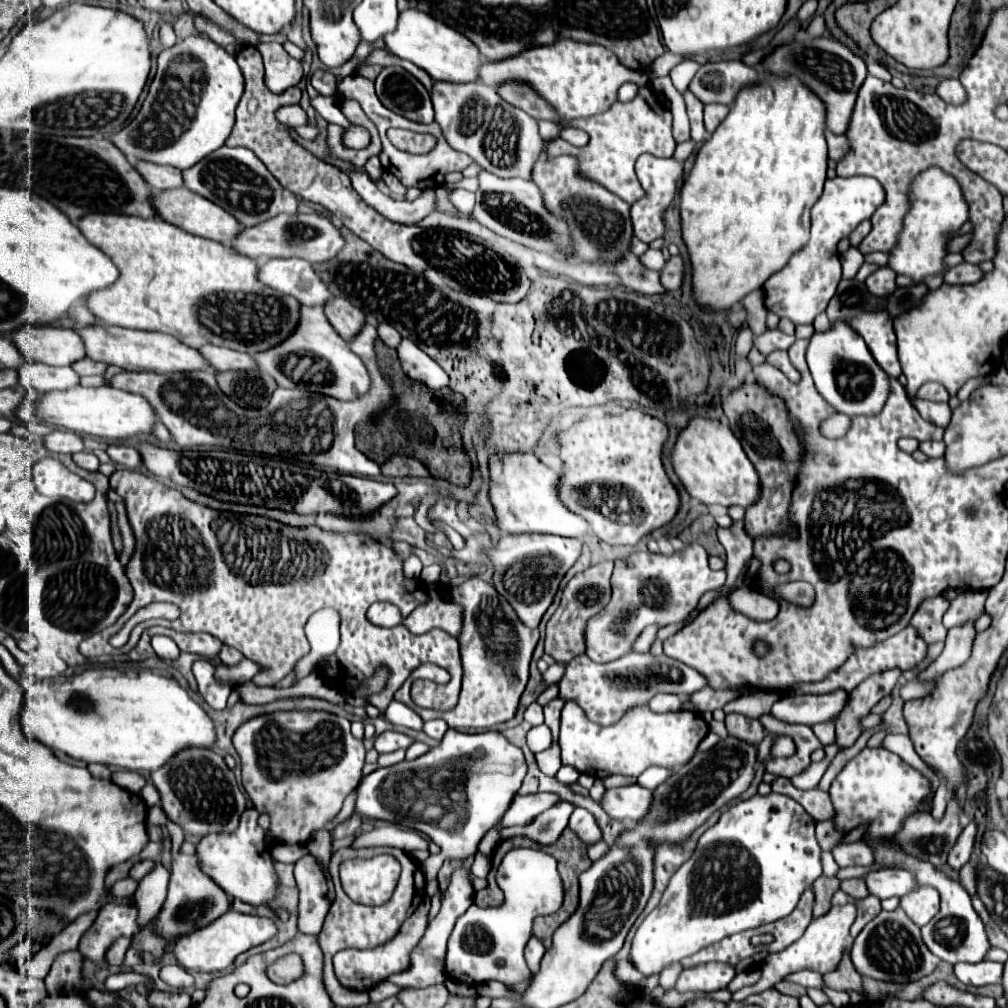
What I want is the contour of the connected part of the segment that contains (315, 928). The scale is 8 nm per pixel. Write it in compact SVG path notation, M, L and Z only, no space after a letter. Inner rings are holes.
M307 855L296 861L294 866L294 876L298 889L300 889L300 905L298 905L298 931L300 933L310 933L310 935L318 935L322 929L322 921L326 919L326 913L330 911L330 899L328 895L328 885L326 885L326 877L318 865L318 861L313 856Z

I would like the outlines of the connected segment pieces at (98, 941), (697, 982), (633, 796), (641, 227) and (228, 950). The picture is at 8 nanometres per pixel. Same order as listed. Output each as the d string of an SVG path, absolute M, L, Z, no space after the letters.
M104 905L92 923L92 927L84 933L80 939L80 953L94 961L100 963L104 959L106 949L118 939L120 935L124 937L134 937L138 927L136 927L136 915L138 909L136 905L124 907L124 905Z
M704 963L692 969L684 969L682 975L676 981L678 991L718 991L724 989L736 975L734 965L722 965L716 963Z
M638 783L606 789L604 797L600 799L602 809L612 819L618 819L618 821L642 819L650 811L650 803L652 803L652 791L640 787Z
M642 155L636 161L636 175L646 191L646 197L642 197L640 201L636 201L630 207L630 215L632 215L632 225L634 225L634 235L644 241L650 243L658 237L664 235L664 221L662 221L662 213L672 205L676 189L678 189L678 181L682 179L682 163L674 161L674 159L658 159L652 155Z
M226 911L218 921L212 921L212 925L206 925L206 929L198 929L198 933L188 933L186 937L178 937L174 945L170 945L176 961L180 967L188 971L224 971L234 963L234 959L248 951L250 947L256 947L276 935L276 925L268 917L260 915L244 915L238 911Z

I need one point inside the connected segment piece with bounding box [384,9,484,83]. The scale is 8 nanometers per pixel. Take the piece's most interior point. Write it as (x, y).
(443, 53)

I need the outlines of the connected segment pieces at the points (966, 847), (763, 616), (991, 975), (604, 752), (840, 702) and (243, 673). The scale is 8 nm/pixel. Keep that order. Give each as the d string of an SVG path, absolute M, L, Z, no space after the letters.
M969 823L962 831L958 843L954 845L954 849L948 855L948 865L954 871L960 871L962 865L966 865L970 861L972 855L972 845L974 845L974 837L977 835L977 825Z
M740 587L728 595L728 601L734 611L754 619L754 621L770 621L778 613L778 603L750 587Z
M980 961L974 965L970 965L970 963L954 965L956 977L964 985L974 985L974 987L1000 983L1002 981L1002 969L1004 969L1002 963L992 963L992 961Z
M566 703L560 721L562 765L570 765L580 773L600 779L608 775L638 777L650 765L676 769L692 759L698 743L706 737L706 733L706 721L692 711L652 713L648 711L648 707L636 707L626 713L616 725L602 727L588 721L584 711L576 703Z
M844 689L824 695L784 695L772 705L772 715L784 723L824 723L838 717L846 699Z
M242 659L236 665L222 665L216 668L215 678L221 682L230 683L246 683L250 681L256 673L260 673L264 667L258 665L256 661L250 659Z

